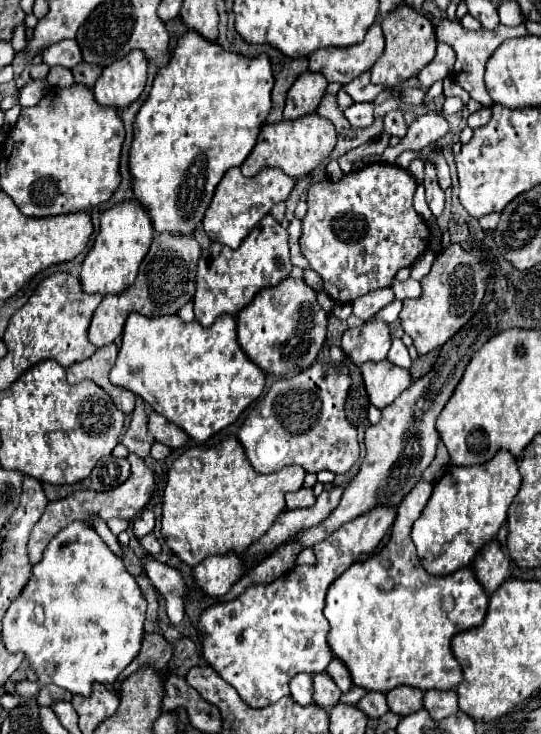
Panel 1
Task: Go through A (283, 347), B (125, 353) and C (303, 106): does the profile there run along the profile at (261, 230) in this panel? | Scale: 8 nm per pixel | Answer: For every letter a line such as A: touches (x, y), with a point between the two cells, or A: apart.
A: touches (261, 290)
B: touches (215, 320)
C: apart

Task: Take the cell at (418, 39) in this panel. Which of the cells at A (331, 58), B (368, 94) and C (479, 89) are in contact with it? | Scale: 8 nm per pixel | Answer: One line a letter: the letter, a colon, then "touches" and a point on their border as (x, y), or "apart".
A: touches (384, 47)
B: touches (375, 83)
C: touches (435, 34)

